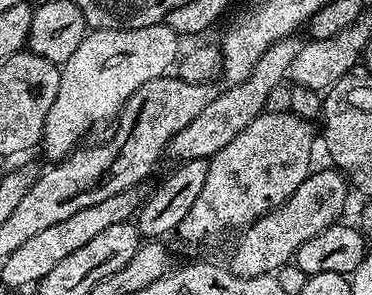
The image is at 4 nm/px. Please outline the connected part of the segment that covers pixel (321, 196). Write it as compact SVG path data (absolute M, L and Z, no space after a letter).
M336 168L329 170L314 169L291 192L286 202L277 206L271 212L264 214L259 220L240 231L237 247L233 250L233 259L227 262L228 269L239 276L263 276L264 274L276 275L280 266L285 266L294 261L297 249L311 236L319 236L323 228L334 225L340 214L346 213L346 203L351 198L351 187L344 174Z

